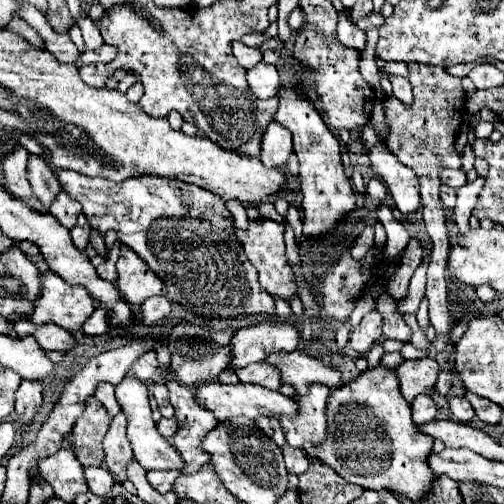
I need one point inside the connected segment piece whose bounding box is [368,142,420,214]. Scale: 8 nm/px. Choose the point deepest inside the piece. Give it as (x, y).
(403, 184)

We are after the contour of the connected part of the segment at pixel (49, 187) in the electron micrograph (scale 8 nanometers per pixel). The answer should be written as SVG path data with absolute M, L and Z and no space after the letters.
M28 156L28 180L32 184L32 192L44 204L52 202L54 196L58 196L58 192L62 190L60 182L56 180L54 168L44 160L44 156Z

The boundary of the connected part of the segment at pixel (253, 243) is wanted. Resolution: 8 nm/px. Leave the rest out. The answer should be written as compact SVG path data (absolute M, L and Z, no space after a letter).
M260 220L260 222L252 222L248 230L238 230L240 242L244 246L244 252L248 256L248 260L256 266L256 270L260 272L260 284L264 290L268 290L272 296L282 296L286 300L290 300L292 296L296 296L296 282L294 282L294 272L286 260L286 246L284 246L284 226L272 220Z

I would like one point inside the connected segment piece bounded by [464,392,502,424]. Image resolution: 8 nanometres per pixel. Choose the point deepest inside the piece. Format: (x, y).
(487, 412)

